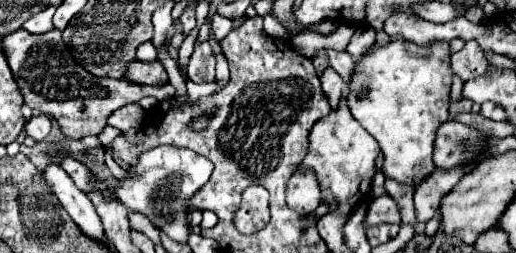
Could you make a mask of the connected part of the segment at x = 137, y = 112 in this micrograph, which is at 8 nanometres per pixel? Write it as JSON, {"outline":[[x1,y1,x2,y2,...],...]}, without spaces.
{"outline":[[129,104,129,106,115,110,109,116,109,124,119,128,121,132,127,132,131,128,137,128,143,122,143,116,145,116,145,110,139,104]]}

